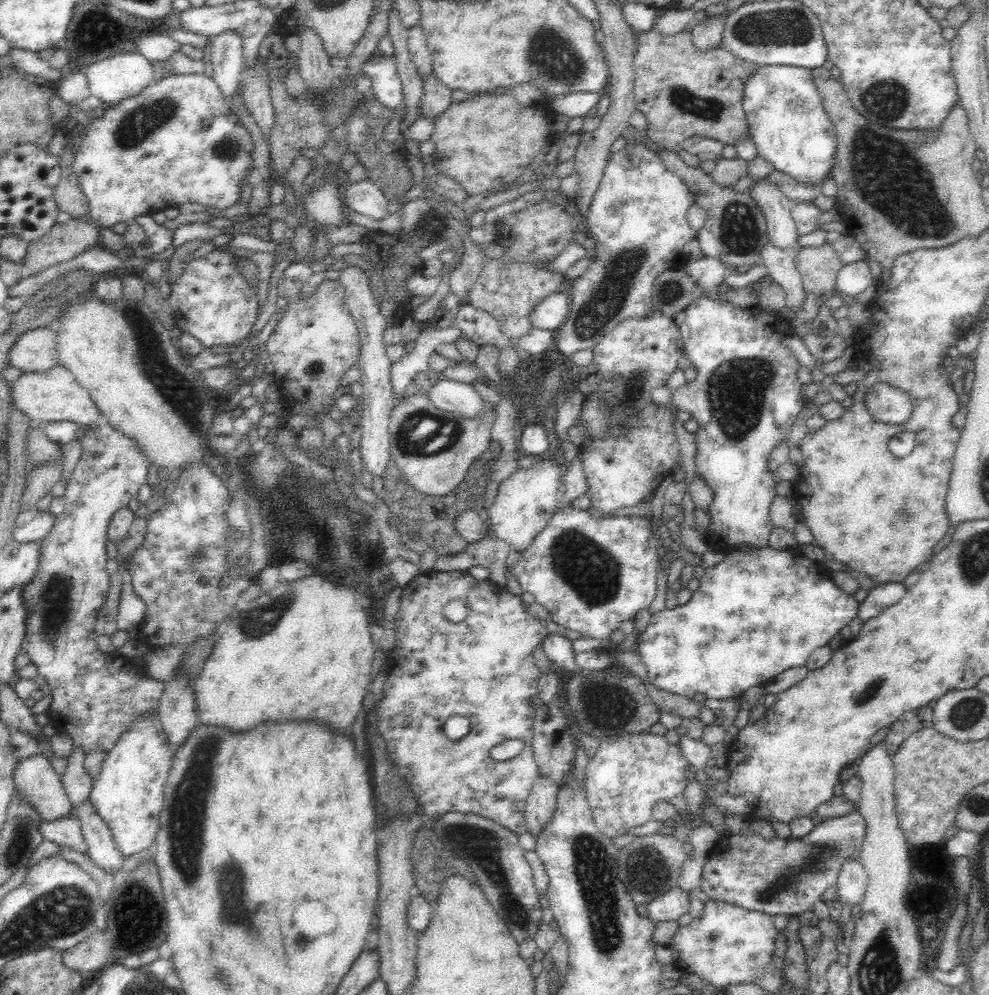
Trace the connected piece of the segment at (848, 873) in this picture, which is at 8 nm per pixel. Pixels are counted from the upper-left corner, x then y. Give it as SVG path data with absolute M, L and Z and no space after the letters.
M846 860L844 868L837 878L836 893L841 905L848 905L851 910L862 906L868 884L868 876L859 860Z

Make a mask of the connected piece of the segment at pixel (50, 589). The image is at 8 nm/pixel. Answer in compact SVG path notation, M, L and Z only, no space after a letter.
M108 424L88 427L81 441L81 457L63 495L66 503L64 513L55 520L50 532L40 541L36 574L20 590L20 599L26 613L21 650L30 657L37 674L43 676L49 687L52 700L45 719L54 724L58 734L65 733L71 737L72 751L80 747L84 755L96 749L107 754L138 717L145 717L157 710L167 682L146 676L146 652L139 661L137 656L128 657L118 650L104 653L98 650L95 642L96 615L106 602L110 590L111 574L106 568L106 542L109 540L107 528L115 513L128 508L146 483L148 461L134 440L113 430Z

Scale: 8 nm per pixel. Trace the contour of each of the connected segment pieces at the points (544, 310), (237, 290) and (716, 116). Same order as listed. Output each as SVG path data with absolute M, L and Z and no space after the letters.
M558 291L551 294L535 306L531 314L531 323L536 328L556 331L568 318L569 303L565 293Z
M214 249L198 260L190 260L174 285L170 286L169 303L174 310L173 315L176 321L174 327L182 332L192 334L204 347L236 344L248 336L254 322L256 322L258 298L256 293L250 289L250 285L246 283L244 276L238 271L234 258L231 253Z
M653 28L644 33L638 33L637 50L633 60L634 86L633 99L635 110L646 116L648 138L654 143L680 152L683 142L690 136L707 136L723 144L734 144L740 136L748 137L748 127L744 111L742 111L742 92L744 80L752 76L760 67L756 63L746 62L732 55L728 49L718 46L704 51L696 51L690 31L682 31L671 37L662 37Z

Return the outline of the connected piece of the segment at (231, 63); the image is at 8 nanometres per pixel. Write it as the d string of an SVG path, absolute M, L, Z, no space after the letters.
M227 29L227 32L222 32L212 39L213 81L220 87L220 93L230 106L241 79L244 60L243 40L234 29Z

